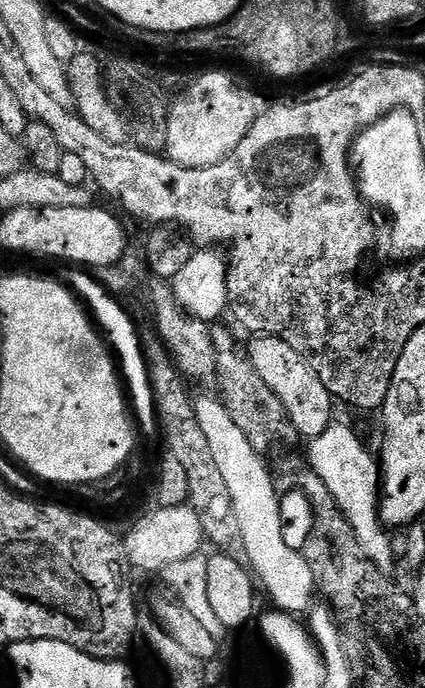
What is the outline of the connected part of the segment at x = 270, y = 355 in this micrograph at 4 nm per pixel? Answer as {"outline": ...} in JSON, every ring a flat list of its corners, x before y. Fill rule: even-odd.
{"outline":[[253,335,246,344,246,351,254,370,274,390,278,402,282,402,284,415,288,421,296,427,301,437,313,438,322,434,334,422,332,416,332,404,334,397,322,386,318,374,302,360,301,355,288,346,281,337]]}

